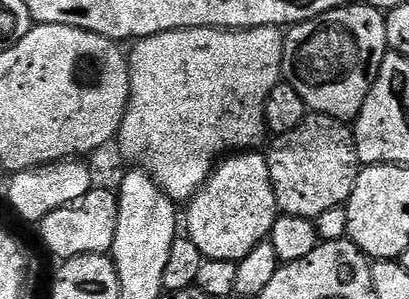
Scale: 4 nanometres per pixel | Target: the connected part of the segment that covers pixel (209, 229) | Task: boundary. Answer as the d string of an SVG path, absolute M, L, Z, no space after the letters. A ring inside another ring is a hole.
M250 149L222 158L214 166L209 180L188 200L183 211L183 227L184 230L185 227L189 230L186 231L187 237L197 246L202 257L236 263L238 259L247 257L247 253L251 253L255 245L268 240L269 230L275 225L279 212L275 201L275 189L271 185L269 160L264 154L256 155L257 153L256 150Z

